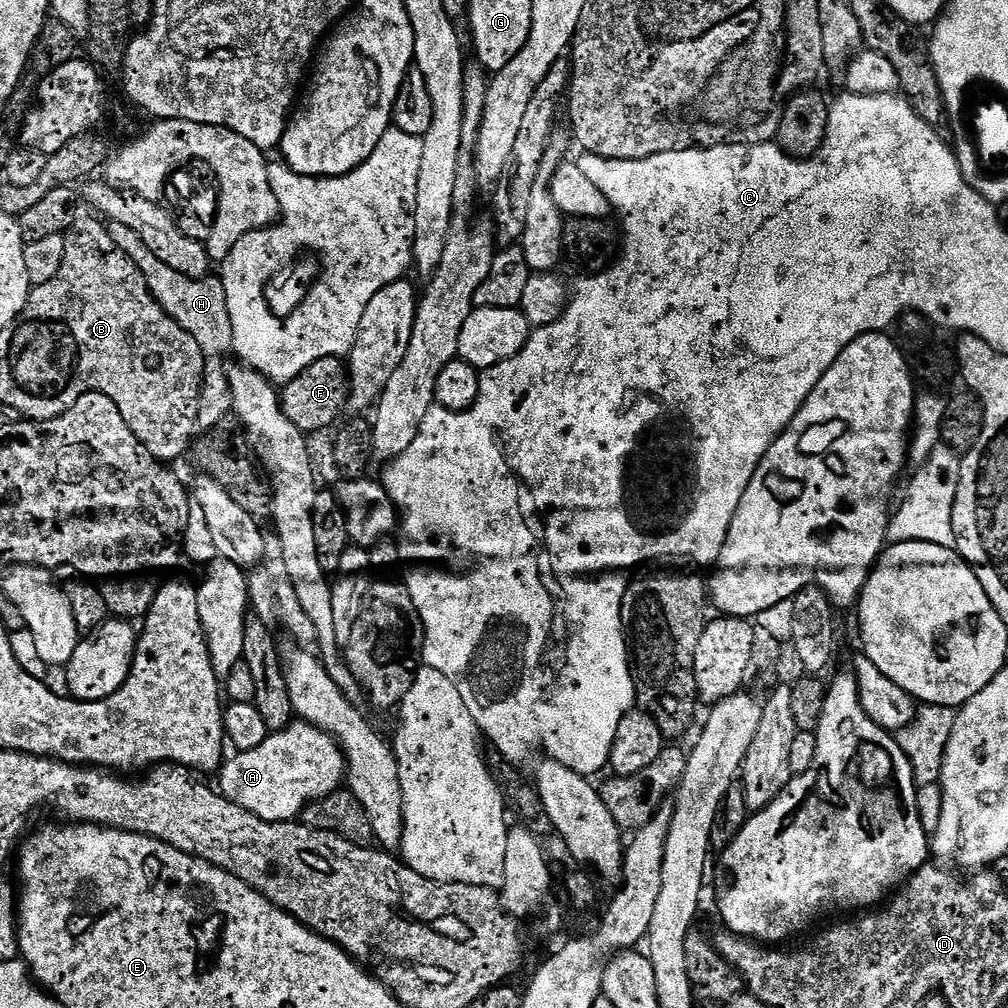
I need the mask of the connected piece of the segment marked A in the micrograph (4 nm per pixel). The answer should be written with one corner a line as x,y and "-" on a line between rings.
293,722
280,732
269,734
262,746
236,752
233,757
225,759
219,769
220,795
269,824
295,821
308,804
326,799
346,780
340,745
313,724

